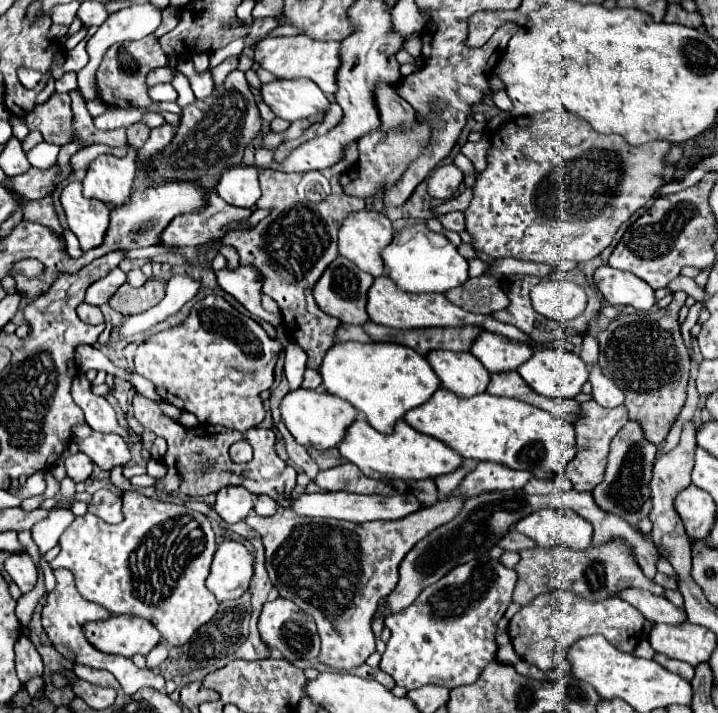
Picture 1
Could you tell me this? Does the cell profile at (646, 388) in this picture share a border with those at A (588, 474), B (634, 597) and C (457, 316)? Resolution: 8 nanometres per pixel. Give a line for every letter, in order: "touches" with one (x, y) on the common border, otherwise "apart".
A: touches (627, 411)
B: apart
C: apart

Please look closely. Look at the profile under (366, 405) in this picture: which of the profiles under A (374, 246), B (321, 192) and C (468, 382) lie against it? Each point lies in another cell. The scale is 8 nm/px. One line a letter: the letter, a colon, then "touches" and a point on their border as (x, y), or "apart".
A: apart
B: touches (324, 355)
C: touches (434, 370)

